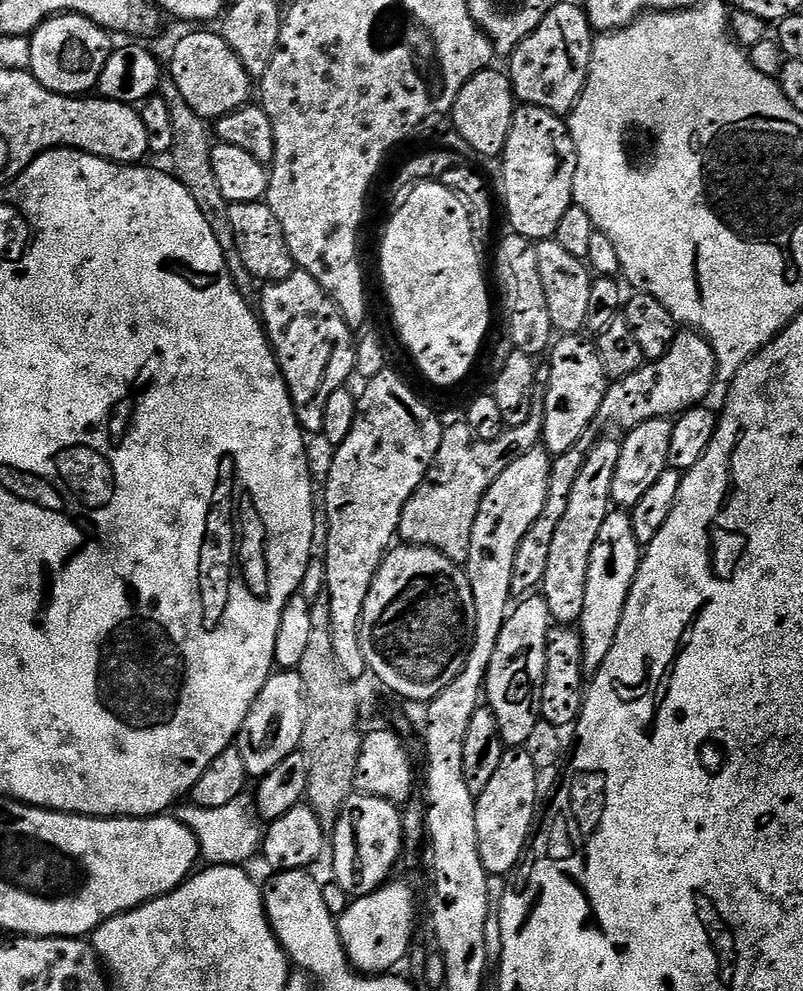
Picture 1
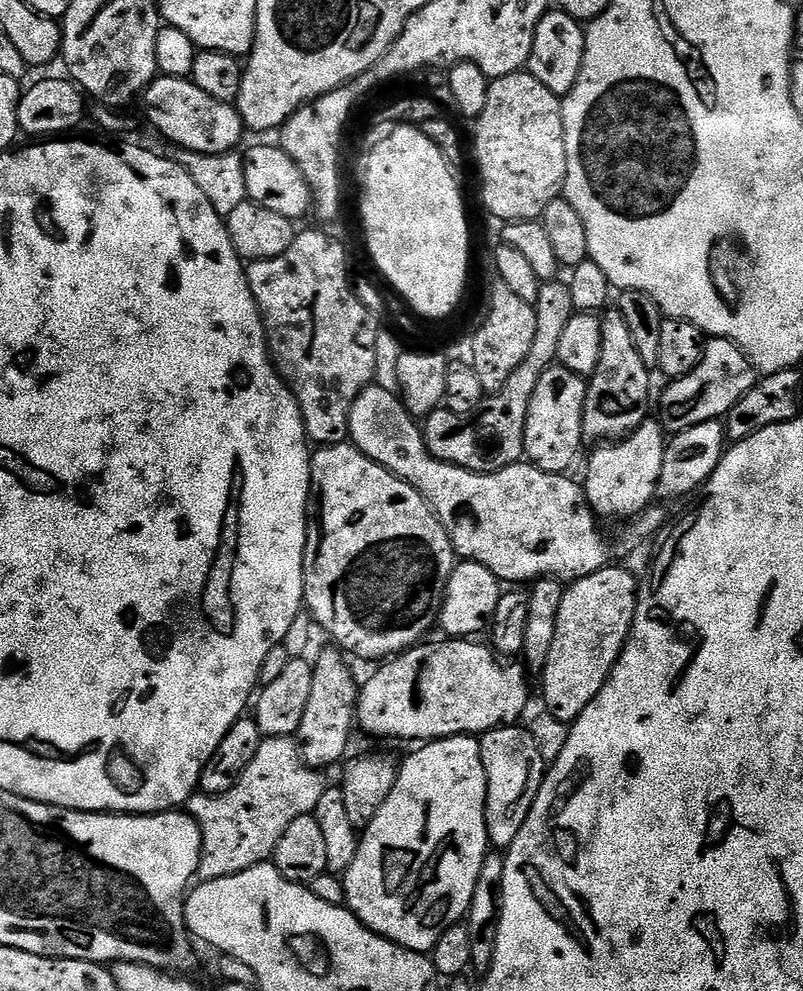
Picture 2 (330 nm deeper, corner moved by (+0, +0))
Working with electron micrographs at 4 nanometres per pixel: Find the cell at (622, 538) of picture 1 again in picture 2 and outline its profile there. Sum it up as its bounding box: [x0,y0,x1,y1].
[582,418,666,522]

